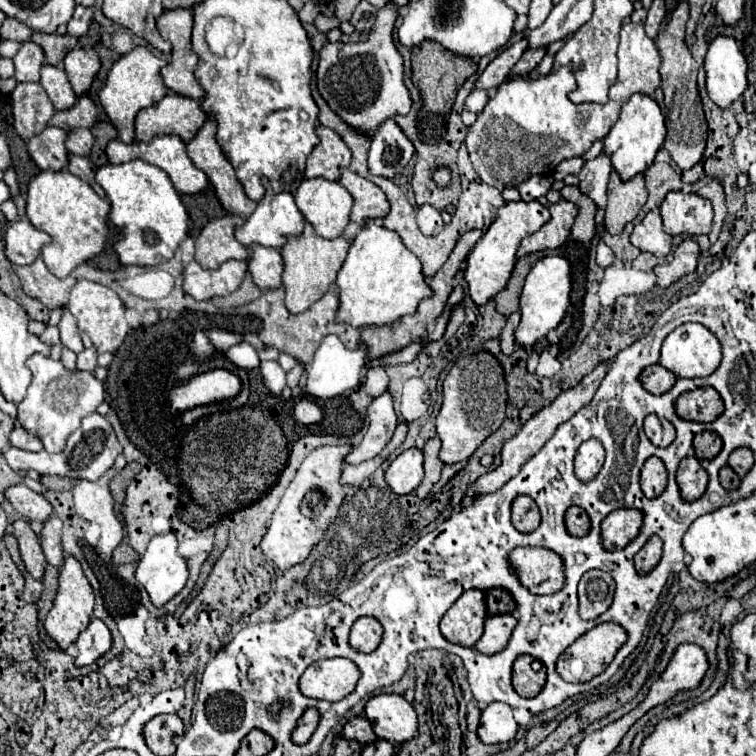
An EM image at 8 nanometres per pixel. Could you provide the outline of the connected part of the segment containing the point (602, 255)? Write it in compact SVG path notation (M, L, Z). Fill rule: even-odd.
M599 242L599 246L597 246L597 264L601 268L609 268L613 262L615 262L613 250L609 246L605 246L603 242Z

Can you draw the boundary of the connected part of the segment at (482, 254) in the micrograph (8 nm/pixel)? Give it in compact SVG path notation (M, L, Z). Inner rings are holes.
M537 200L507 202L499 208L497 218L493 220L493 224L485 232L485 236L481 236L477 240L475 248L467 256L465 280L469 282L469 294L471 294L471 298L477 306L487 304L491 298L497 296L497 292L501 292L505 288L505 284L507 284L507 280L513 272L515 254L517 254L517 248L519 248L521 240L531 236L533 232L537 232L549 218L551 218L549 210L543 204L539 204Z

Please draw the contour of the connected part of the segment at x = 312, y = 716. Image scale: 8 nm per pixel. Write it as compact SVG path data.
M307 708L305 710L305 714L299 718L299 722L297 722L297 728L295 728L295 732L293 732L293 742L295 744L305 744L305 742L309 742L309 738L313 736L313 732L315 732L315 728L317 728L317 724L319 724L319 712L317 712L317 708Z

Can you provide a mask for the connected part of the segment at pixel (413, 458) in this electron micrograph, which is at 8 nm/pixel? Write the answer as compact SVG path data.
M409 448L401 452L385 472L385 480L397 494L411 494L423 480L423 452Z

